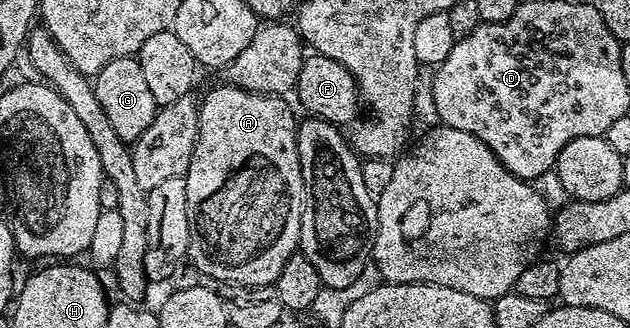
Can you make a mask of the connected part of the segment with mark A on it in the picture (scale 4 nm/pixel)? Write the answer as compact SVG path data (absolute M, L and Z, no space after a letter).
M230 84L213 88L205 97L200 97L197 110L197 141L191 154L189 168L185 171L187 182L187 218L191 222L191 242L188 259L205 276L221 284L242 284L248 288L267 288L276 285L279 270L287 266L287 258L298 251L301 243L301 216L305 213L305 179L301 173L301 155L297 145L298 117L293 117L288 99L279 96L268 96L262 92L248 92Z

